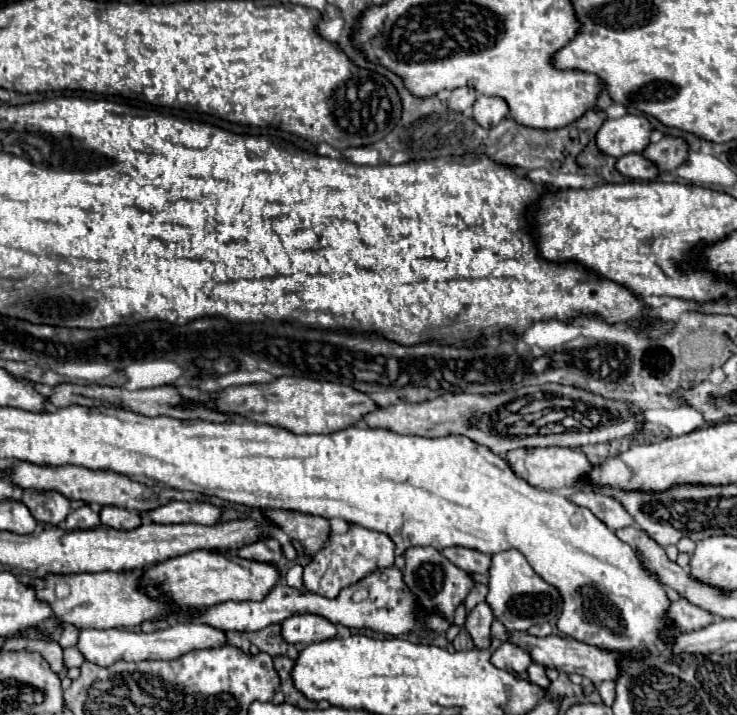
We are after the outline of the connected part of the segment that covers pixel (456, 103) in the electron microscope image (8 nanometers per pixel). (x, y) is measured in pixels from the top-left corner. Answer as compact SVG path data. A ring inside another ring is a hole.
M456 88L448 98L448 108L454 112L464 112L476 100L476 92L470 88Z

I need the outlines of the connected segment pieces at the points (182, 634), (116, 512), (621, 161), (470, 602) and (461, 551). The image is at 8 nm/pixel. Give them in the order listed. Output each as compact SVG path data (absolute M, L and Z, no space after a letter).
M172 622L168 630L156 630L150 634L144 632L134 632L134 630L120 630L120 628L110 628L110 630L82 630L78 634L76 648L80 654L98 666L110 666L118 660L128 660L128 662L140 662L140 660L172 660L182 656L188 650L198 650L198 648L218 648L224 644L224 632L208 626L208 624L196 624L196 622Z
M104 506L100 510L100 520L102 520L102 524L106 524L110 528L118 528L118 530L132 530L142 522L138 512L134 512L134 510L130 512L130 510L118 508L118 506Z
M626 154L616 160L616 170L632 180L654 180L658 176L658 168L642 158L642 154Z
M474 584L474 588L470 590L470 594L468 594L466 602L464 602L464 606L466 606L466 614L468 614L468 612L472 612L476 604L484 602L484 598L486 598L486 592L488 592L488 588L486 588L484 584Z
M444 548L442 554L458 568L468 574L488 574L490 570L490 556L470 548Z

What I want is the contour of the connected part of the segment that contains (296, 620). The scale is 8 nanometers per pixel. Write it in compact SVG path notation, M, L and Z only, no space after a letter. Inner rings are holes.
M294 614L282 622L282 636L290 644L312 644L336 638L338 626L318 614Z

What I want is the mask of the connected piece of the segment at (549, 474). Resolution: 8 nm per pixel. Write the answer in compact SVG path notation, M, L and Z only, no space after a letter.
M528 448L528 450L510 450L504 460L514 468L514 474L526 480L534 488L542 490L556 490L568 486L580 486L586 472L592 468L592 462L580 452L572 448Z

